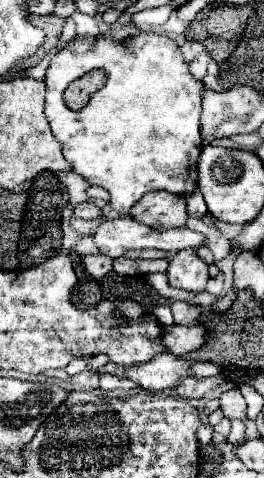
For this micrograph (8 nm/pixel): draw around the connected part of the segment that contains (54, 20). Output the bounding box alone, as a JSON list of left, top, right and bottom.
[28,16,64,52]

